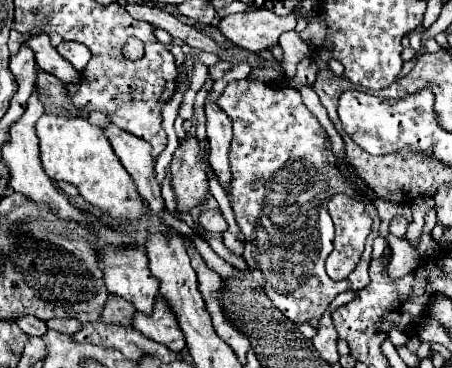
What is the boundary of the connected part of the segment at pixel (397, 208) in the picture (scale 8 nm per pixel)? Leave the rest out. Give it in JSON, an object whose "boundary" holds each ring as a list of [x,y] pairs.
{"boundary":[[[376,199],[376,209],[378,209],[379,217],[382,217],[380,223],[380,237],[386,241],[386,253],[388,253],[388,225],[392,221],[392,217],[404,216],[412,221],[412,212],[410,206],[406,203],[388,203],[384,199]]]}

